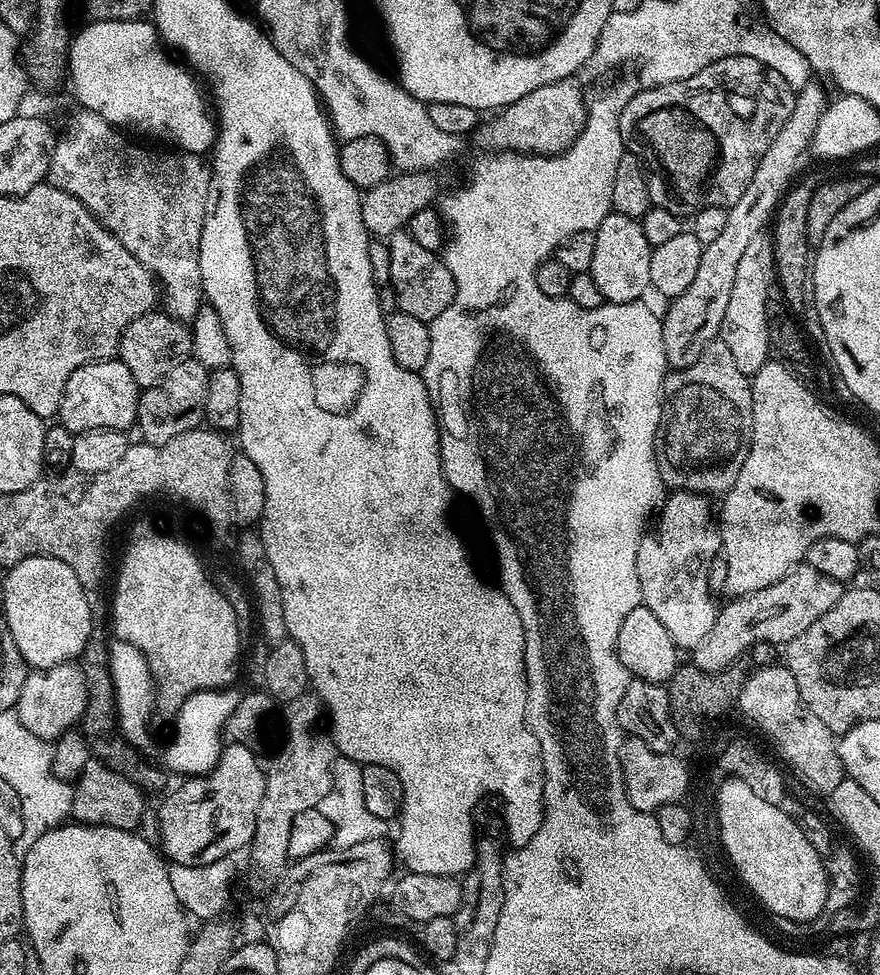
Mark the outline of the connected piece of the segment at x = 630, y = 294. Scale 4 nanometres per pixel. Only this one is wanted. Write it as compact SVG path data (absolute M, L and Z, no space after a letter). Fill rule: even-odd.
M609 211L608 217L594 230L594 262L590 269L598 290L610 304L631 304L639 301L650 288L650 258L653 246L646 242L639 219L621 212Z

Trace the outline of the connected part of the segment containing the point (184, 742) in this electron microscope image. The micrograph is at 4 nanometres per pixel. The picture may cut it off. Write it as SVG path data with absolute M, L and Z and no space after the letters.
M215 688L194 692L190 698L184 700L182 706L177 709L174 721L176 730L166 750L165 769L169 773L172 771L190 778L195 775L207 775L220 757L224 745L224 724L234 712L240 698L241 693L234 691L234 688Z

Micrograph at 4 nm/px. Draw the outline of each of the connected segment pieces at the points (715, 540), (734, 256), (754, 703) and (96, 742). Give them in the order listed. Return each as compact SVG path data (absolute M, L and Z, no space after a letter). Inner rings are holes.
M673 491L659 509L656 533L641 539L636 555L643 607L654 610L658 622L666 626L680 650L696 648L710 634L718 611L718 604L712 601L712 592L708 589L708 571L712 568L712 559L718 556L720 533L708 504L709 497L697 492Z
M809 82L805 88L799 89L795 97L796 101L782 130L778 130L770 146L766 146L766 154L762 154L758 170L754 170L754 178L750 178L750 186L746 186L746 194L742 194L742 198L738 198L738 202L734 202L734 206L728 209L726 226L718 234L717 240L704 245L694 282L690 282L690 286L686 286L686 290L682 290L682 294L669 303L672 305L669 306L668 313L663 313L662 346L666 350L669 369L688 368L698 362L704 347L719 337L726 305L730 302L730 289L734 286L738 261L742 259L747 244L769 227L784 193L793 183L792 175L795 174L804 151L809 151L818 130L818 122L822 122L822 114L830 103L830 96L816 82Z
M783 663L757 667L749 675L740 691L738 712L776 747L777 754L784 759L783 767L792 771L810 791L827 794L838 786L838 782L846 779L842 758L836 749L837 733L832 732L830 726L819 720L802 702L798 682L794 682L794 674L790 674Z
M93 638L88 641L84 651L78 657L78 667L82 670L82 678L86 678L86 694L88 695L86 710L80 716L79 731L84 733L88 748L95 759L101 760L110 770L122 774L122 778L138 786L141 792L151 794L151 792L161 791L160 793L163 793L165 773L159 768L160 773L152 762L137 753L134 746L128 744L120 732L116 716L116 691L112 681L108 650L107 643L103 644L99 638Z

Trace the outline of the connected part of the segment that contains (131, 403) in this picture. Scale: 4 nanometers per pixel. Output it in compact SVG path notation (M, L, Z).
M119 358L96 360L93 364L82 366L74 370L74 374L70 374L62 394L58 422L74 434L86 430L122 432L131 429L136 422L141 391L134 382L134 374L126 370Z

